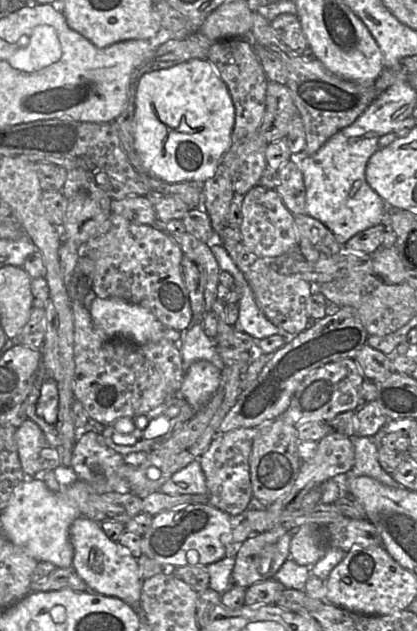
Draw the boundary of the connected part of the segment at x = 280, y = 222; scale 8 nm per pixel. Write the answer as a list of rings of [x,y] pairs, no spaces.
[[[260,185],[253,187],[242,197],[243,220],[240,227],[242,244],[259,257],[278,257],[296,250],[299,234],[295,227],[294,215],[285,206],[276,190]]]

